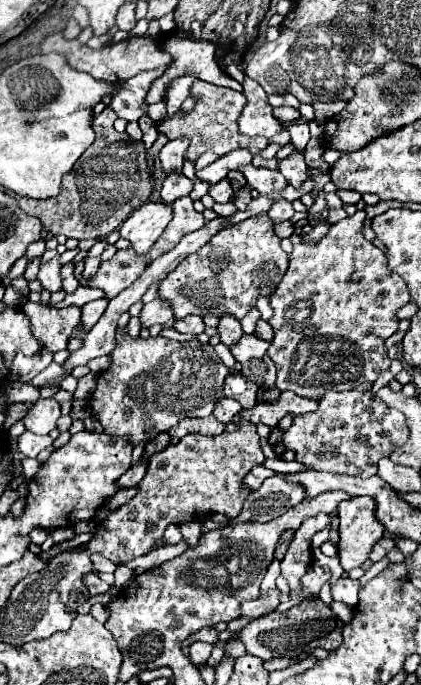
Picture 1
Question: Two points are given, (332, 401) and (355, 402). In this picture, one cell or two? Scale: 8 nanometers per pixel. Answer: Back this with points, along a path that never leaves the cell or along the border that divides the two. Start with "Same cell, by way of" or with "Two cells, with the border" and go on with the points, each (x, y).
Same cell, by way of (342, 397)

